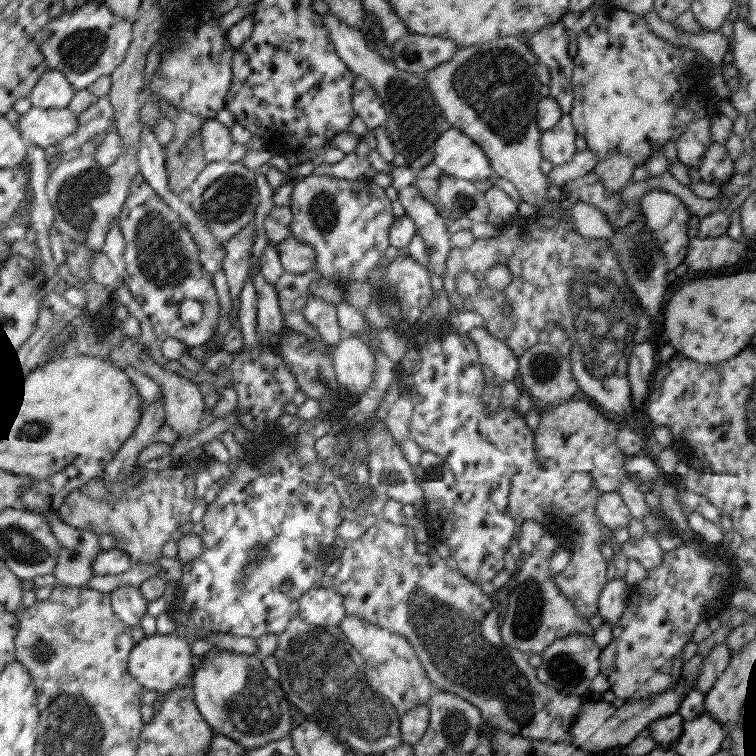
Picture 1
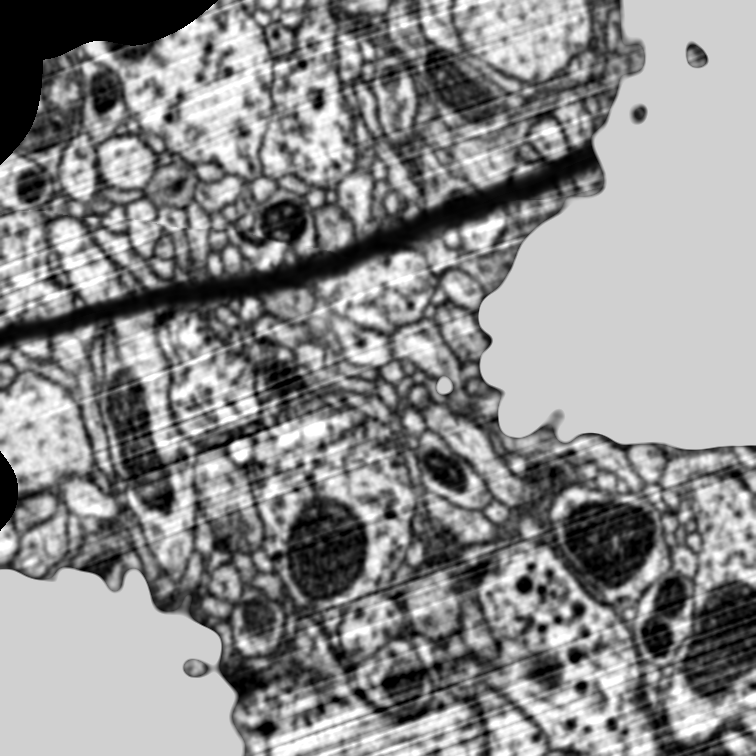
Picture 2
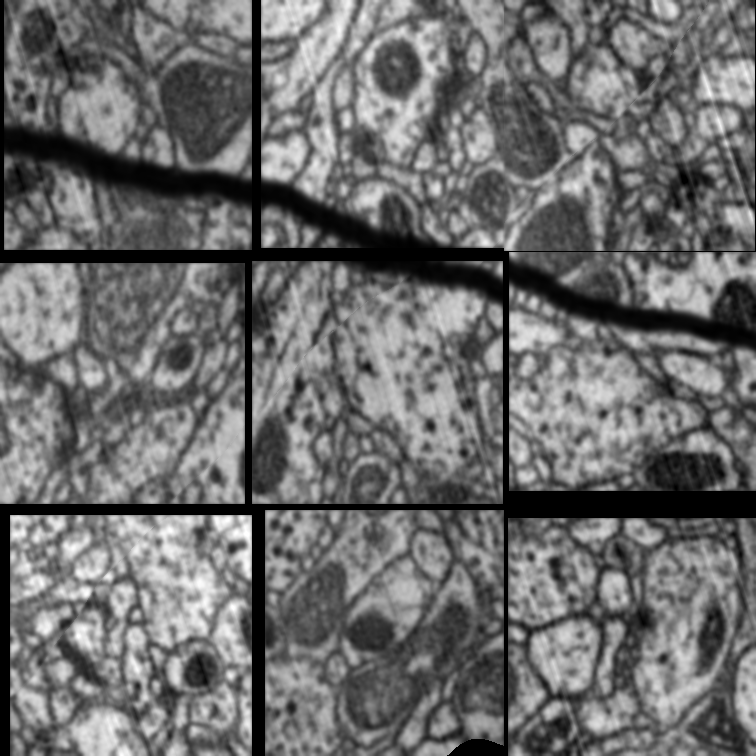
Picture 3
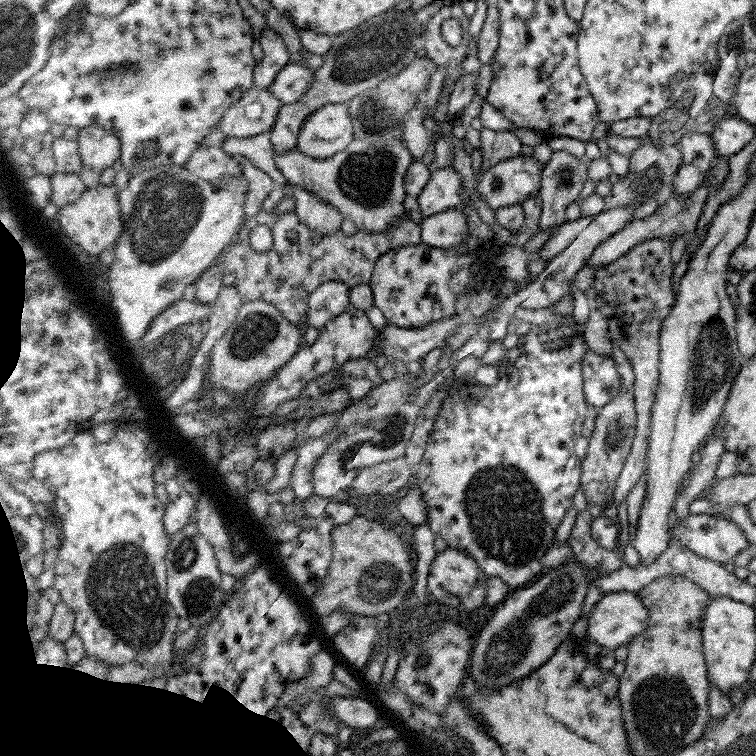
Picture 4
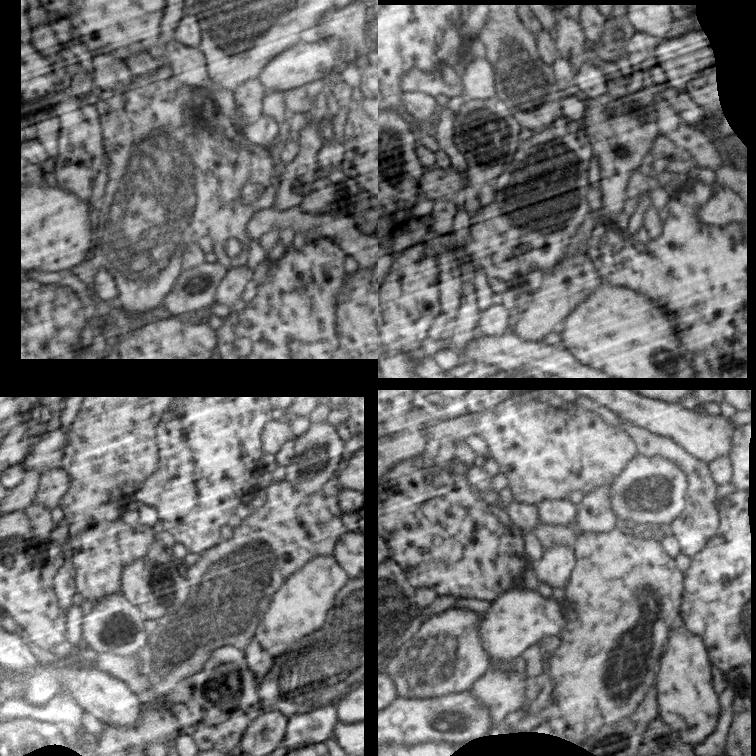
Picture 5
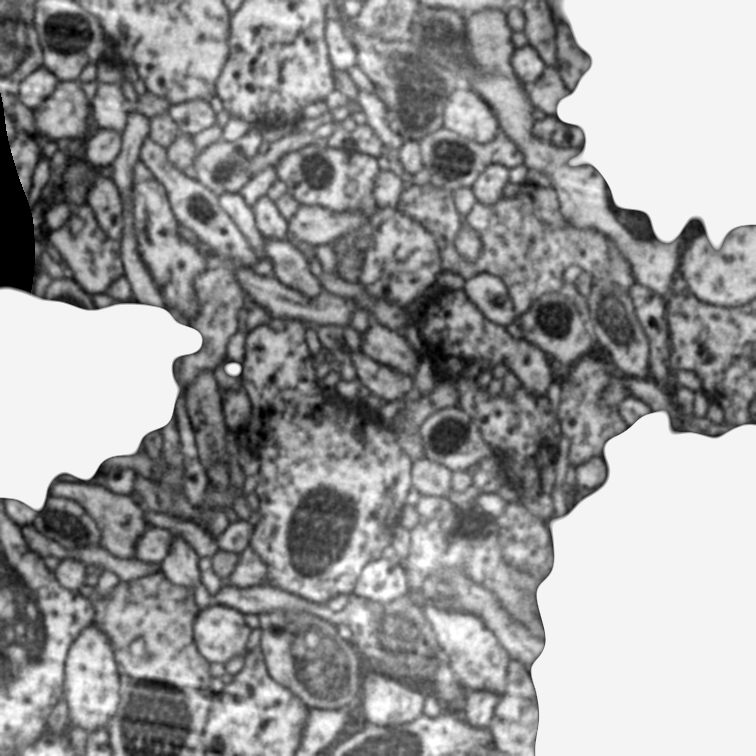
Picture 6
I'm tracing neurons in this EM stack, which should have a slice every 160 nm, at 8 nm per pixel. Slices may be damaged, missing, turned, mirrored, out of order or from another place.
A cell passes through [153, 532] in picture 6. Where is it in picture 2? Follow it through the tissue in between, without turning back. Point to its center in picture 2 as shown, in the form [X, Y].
[106, 571]

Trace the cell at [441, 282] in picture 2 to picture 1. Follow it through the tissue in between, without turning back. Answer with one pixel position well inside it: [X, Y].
[494, 355]

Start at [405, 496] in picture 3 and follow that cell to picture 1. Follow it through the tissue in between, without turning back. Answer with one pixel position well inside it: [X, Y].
[448, 621]

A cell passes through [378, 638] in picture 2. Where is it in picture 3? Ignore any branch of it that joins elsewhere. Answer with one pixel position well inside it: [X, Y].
[435, 553]

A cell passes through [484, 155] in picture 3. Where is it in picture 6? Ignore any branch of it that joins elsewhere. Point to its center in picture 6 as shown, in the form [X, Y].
[191, 117]

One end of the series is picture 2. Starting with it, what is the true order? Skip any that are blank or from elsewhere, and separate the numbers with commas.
2, 4, 6, 1, 5, 3

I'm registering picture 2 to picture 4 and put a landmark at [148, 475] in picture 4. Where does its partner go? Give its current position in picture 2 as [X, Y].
[707, 518]

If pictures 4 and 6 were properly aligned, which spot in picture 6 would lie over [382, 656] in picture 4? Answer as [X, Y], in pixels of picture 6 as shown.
[441, 665]

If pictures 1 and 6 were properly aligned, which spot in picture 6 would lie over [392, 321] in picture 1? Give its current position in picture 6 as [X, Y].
[397, 281]

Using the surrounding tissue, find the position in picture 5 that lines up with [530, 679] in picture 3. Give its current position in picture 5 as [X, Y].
[465, 658]

